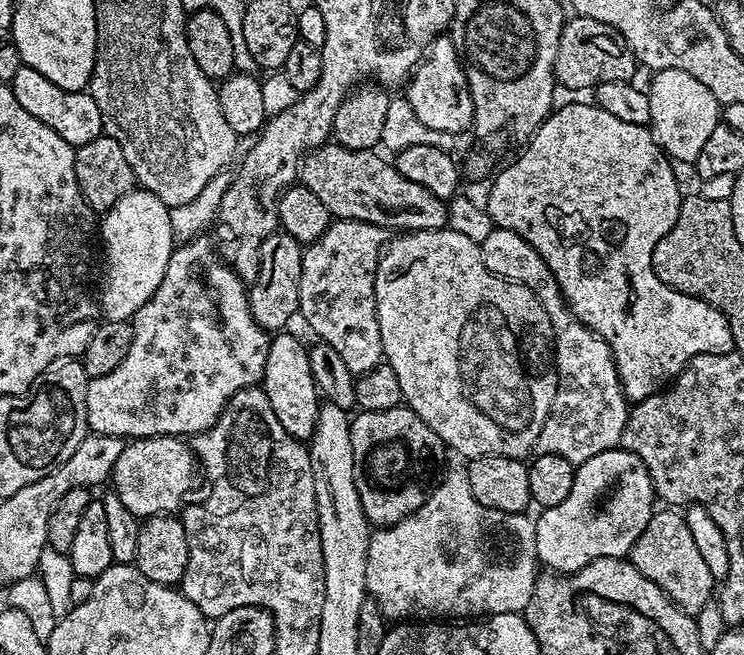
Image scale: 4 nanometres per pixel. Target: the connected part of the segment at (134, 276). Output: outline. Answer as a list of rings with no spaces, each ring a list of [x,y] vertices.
[[[133,190],[103,213],[98,240],[104,243],[104,281],[98,303],[104,320],[131,321],[138,309],[158,290],[172,257],[174,239],[169,208],[152,192]]]

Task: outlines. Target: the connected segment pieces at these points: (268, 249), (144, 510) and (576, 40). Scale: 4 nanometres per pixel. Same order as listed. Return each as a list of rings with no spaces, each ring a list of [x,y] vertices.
[[[283,230],[270,233],[260,247],[260,265],[255,280],[248,288],[250,314],[258,326],[275,334],[289,327],[292,316],[300,311],[300,283],[302,282],[302,245]]]
[[[142,436],[125,443],[118,462],[114,462],[110,484],[130,514],[137,518],[166,516],[181,511],[184,495],[192,488],[192,471],[197,468],[191,447],[181,437]]]
[[[577,14],[565,19],[564,29],[560,35],[560,53],[557,54],[554,62],[556,83],[561,89],[592,90],[602,82],[631,81],[636,70],[638,71],[638,63],[635,54],[631,52],[626,39],[618,30],[605,22],[598,22],[594,18]]]

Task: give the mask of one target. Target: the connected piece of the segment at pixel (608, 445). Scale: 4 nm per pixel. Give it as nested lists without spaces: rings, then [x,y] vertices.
[[[495,226],[489,227],[484,240],[479,241],[482,262],[495,276],[503,276],[505,280],[511,280],[513,284],[521,284],[529,290],[536,288],[533,294],[542,302],[542,310],[546,314],[552,312],[550,320],[556,320],[556,324],[572,324],[572,360],[576,360],[576,466],[594,458],[594,454],[602,454],[606,450],[617,447],[624,433],[624,427],[628,421],[630,401],[625,396],[616,363],[612,357],[610,346],[596,332],[591,332],[576,315],[568,309],[568,303],[564,300],[562,290],[542,254],[526,242],[514,230],[506,230]]]

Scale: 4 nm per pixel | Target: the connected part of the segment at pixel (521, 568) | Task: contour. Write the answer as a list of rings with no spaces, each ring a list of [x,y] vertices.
[[[467,467],[446,472],[420,509],[397,524],[371,533],[366,558],[368,596],[392,622],[415,617],[415,612],[420,618],[487,618],[507,612],[523,613],[538,579],[535,519],[524,512],[499,512],[482,506],[470,490]]]

